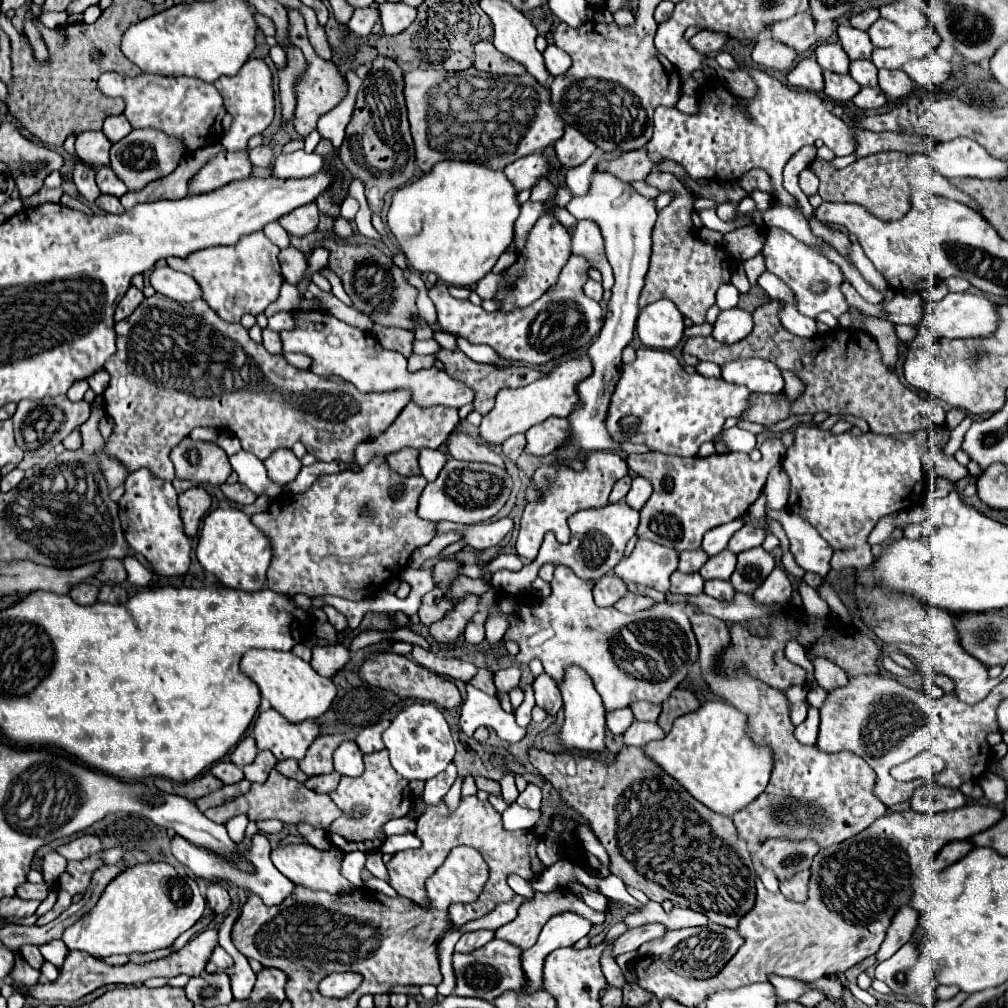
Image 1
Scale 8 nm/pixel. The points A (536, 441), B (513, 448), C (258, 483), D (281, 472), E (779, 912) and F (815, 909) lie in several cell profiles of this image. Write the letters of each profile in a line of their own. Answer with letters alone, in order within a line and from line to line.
A
B
C
D
E F

